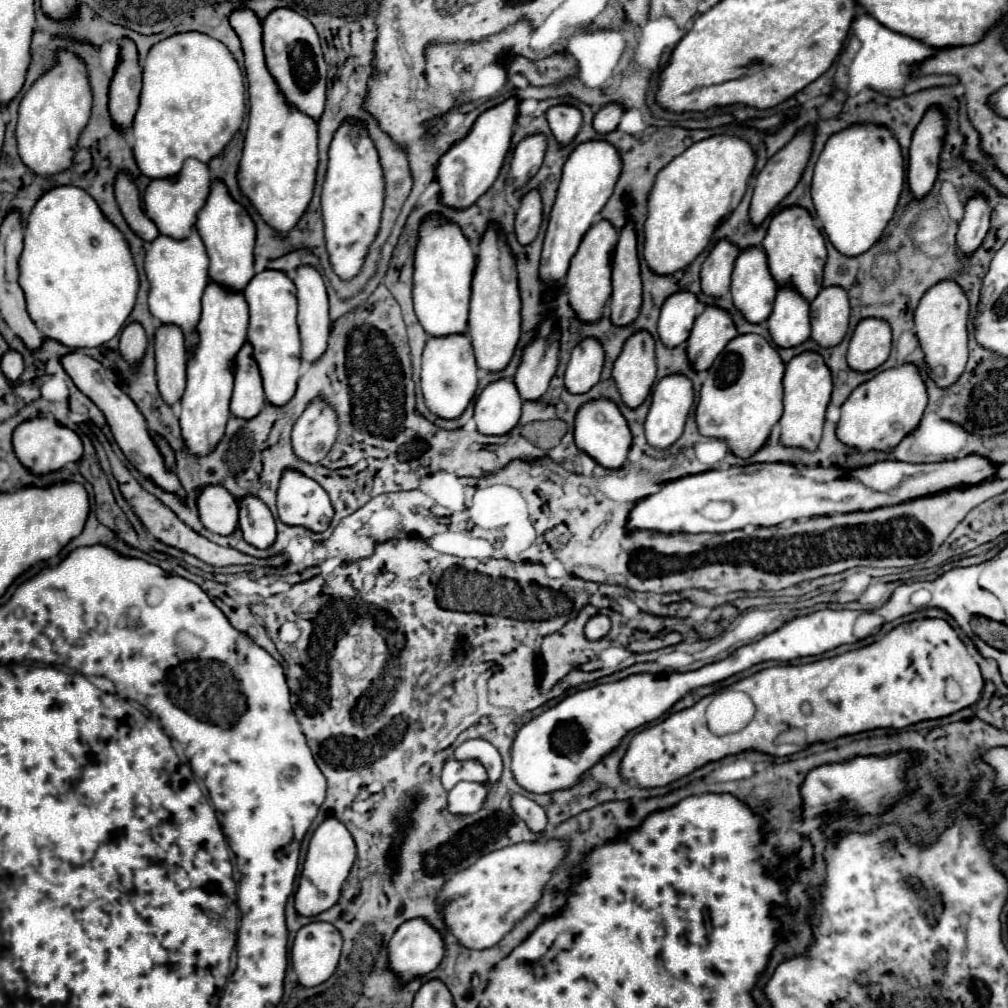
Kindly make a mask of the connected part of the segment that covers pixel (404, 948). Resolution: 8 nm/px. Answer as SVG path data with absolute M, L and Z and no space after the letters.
M413 918L405 924L401 924L395 934L389 940L389 970L395 972L395 976L399 978L401 984L407 984L419 976L429 974L431 970L435 970L443 958L443 940L441 934L433 928L433 926L425 926L425 922L421 922L421 918Z

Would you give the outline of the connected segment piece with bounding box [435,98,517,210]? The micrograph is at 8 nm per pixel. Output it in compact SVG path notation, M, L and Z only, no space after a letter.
M509 98L495 108L489 108L483 112L477 122L473 124L471 132L457 144L453 144L437 162L435 166L435 180L439 182L439 202L449 208L469 208L477 202L479 196L483 196L495 178L499 176L499 170L503 166L505 154L511 144L513 124L517 120L517 100Z

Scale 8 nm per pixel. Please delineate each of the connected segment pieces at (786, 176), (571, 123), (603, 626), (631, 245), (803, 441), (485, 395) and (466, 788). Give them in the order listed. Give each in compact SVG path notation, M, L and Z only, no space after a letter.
M805 128L783 150L779 150L773 158L769 158L765 168L759 172L755 190L753 190L753 200L749 206L749 220L753 226L759 226L769 216L769 212L795 188L795 184L799 182L803 168L811 156L811 142L813 142L813 128Z
M553 106L547 110L549 128L559 142L559 146L567 146L573 142L581 128L581 112L575 106Z
M597 614L597 616L593 616L593 618L587 622L587 626L585 626L585 636L587 636L589 640L601 640L603 636L607 636L609 628L611 628L609 618L603 616L603 614Z
M625 226L625 230L619 232L619 242L613 256L613 296L609 308L609 318L615 326L627 326L639 316L641 274L633 226Z
M803 352L793 358L783 376L783 416L781 416L781 433L778 442L787 448L801 448L815 452L821 440L825 410L831 396L831 374L823 358L815 352Z
M511 380L489 384L475 402L475 424L485 436L503 436L511 432L521 416L521 396Z
M459 782L447 792L447 808L451 814L467 816L483 808L489 788L481 782Z

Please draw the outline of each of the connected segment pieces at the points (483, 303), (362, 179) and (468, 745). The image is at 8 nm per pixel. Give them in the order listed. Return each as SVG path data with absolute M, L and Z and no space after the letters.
M489 228L477 246L477 268L473 276L473 294L471 294L471 310L469 310L469 338L475 350L477 366L487 372L501 372L519 342L521 334L521 302L517 288L517 270L511 248L501 230Z
M345 122L331 142L327 180L321 192L325 246L331 268L341 280L351 280L361 272L369 246L379 232L383 194L385 180L381 178L381 164L377 150L373 150L373 142L369 142L365 130L353 128L353 122Z
M467 740L455 748L455 758L477 758L489 776L489 784L495 784L501 776L501 756L493 744L487 740Z

